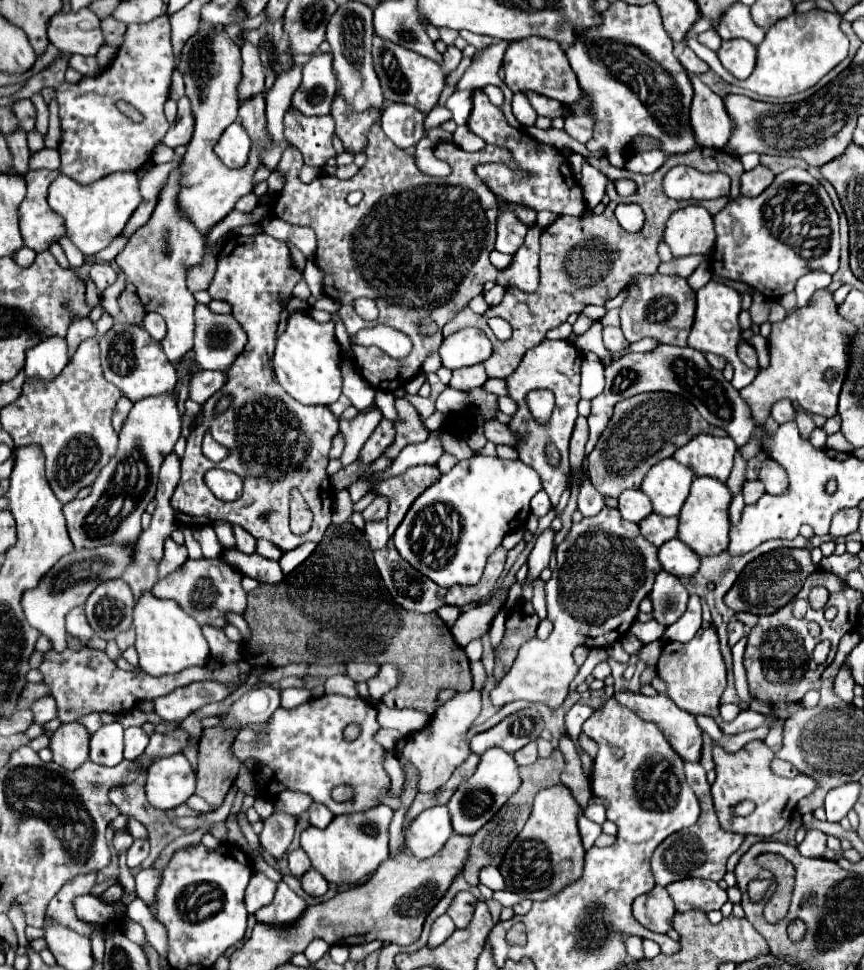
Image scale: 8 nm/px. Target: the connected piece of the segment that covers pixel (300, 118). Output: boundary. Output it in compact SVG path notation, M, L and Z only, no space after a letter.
M288 110L284 116L285 140L299 148L307 166L321 168L335 156L333 150L333 118L329 115L306 117L297 110Z

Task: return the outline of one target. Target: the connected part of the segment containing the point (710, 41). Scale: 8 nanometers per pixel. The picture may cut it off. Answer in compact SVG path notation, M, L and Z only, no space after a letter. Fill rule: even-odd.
M707 30L707 34L705 34L705 32L701 32L701 34L697 34L697 40L699 40L701 44L705 44L707 48L717 50L717 48L721 46L721 38L719 38L719 34L717 34L715 30ZM701 34L703 34L705 38L701 38Z

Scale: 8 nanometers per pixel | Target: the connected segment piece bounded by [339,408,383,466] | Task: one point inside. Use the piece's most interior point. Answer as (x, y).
(357, 430)

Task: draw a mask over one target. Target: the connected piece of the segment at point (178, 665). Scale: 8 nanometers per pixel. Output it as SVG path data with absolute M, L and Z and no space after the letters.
M143 592L135 604L133 628L137 632L135 648L139 654L139 668L151 676L175 674L189 666L203 666L209 662L209 646L201 634L201 626L183 612L183 608L173 600L163 600L153 596L153 592Z

